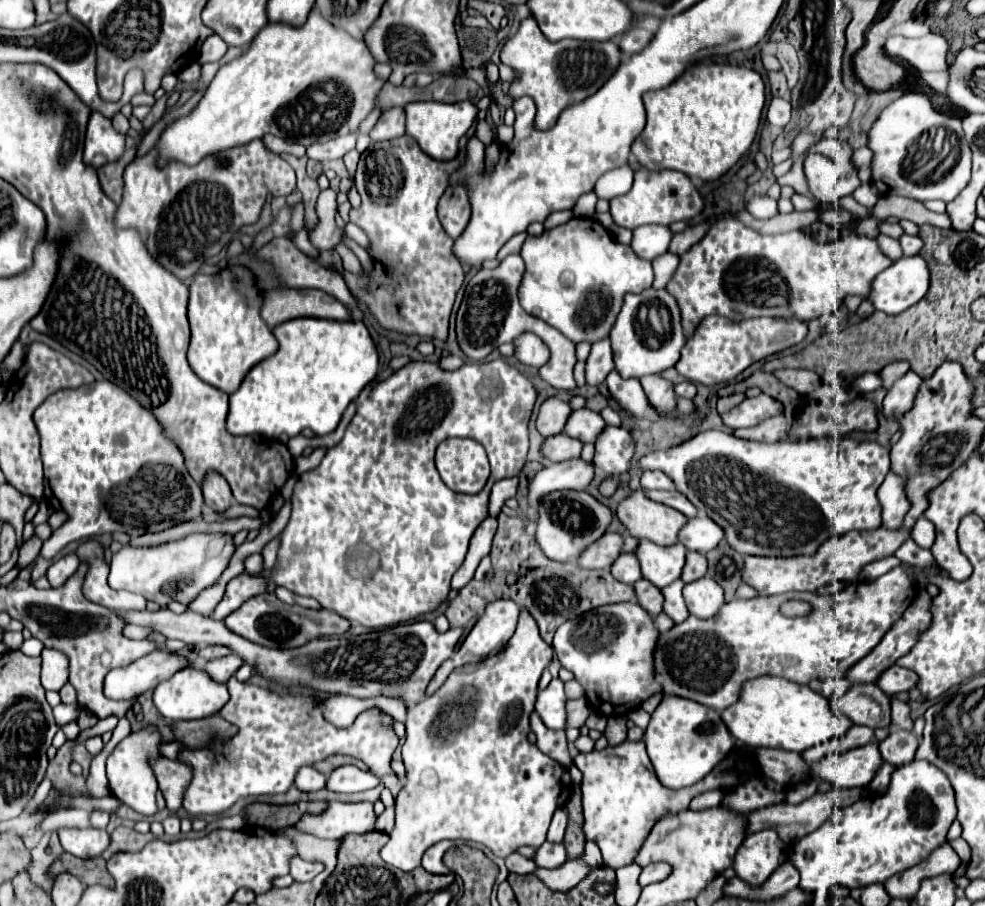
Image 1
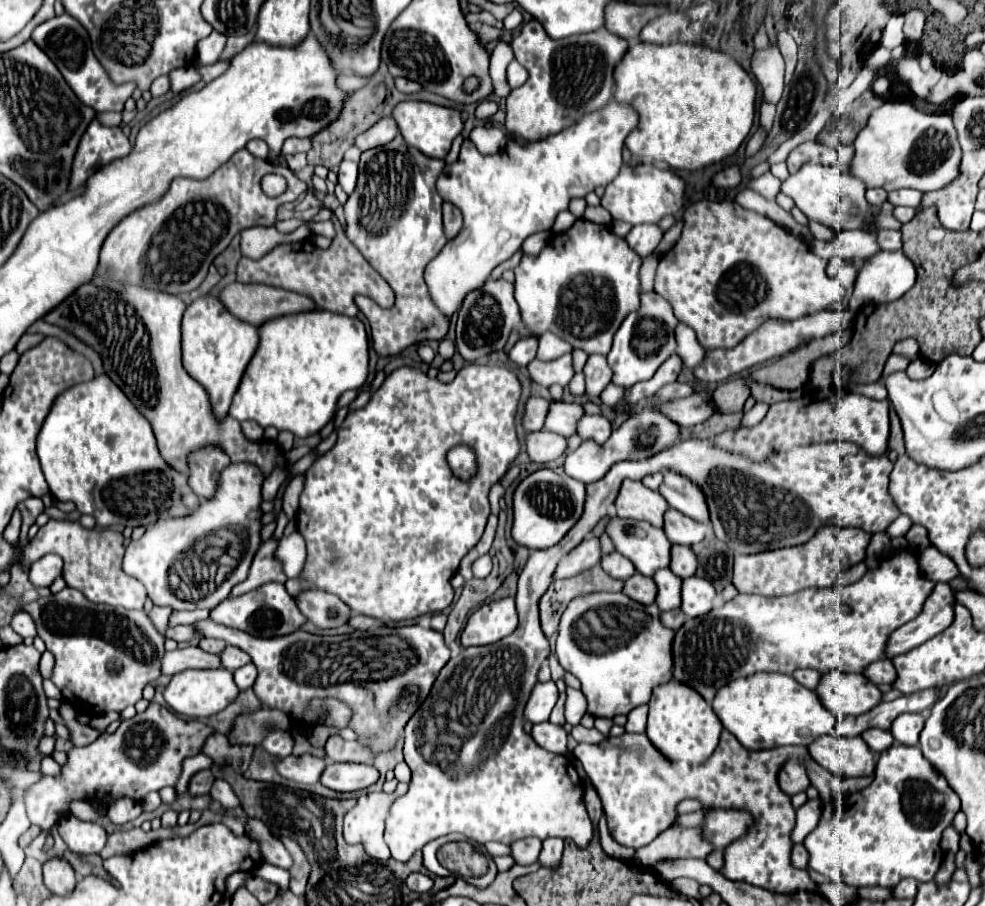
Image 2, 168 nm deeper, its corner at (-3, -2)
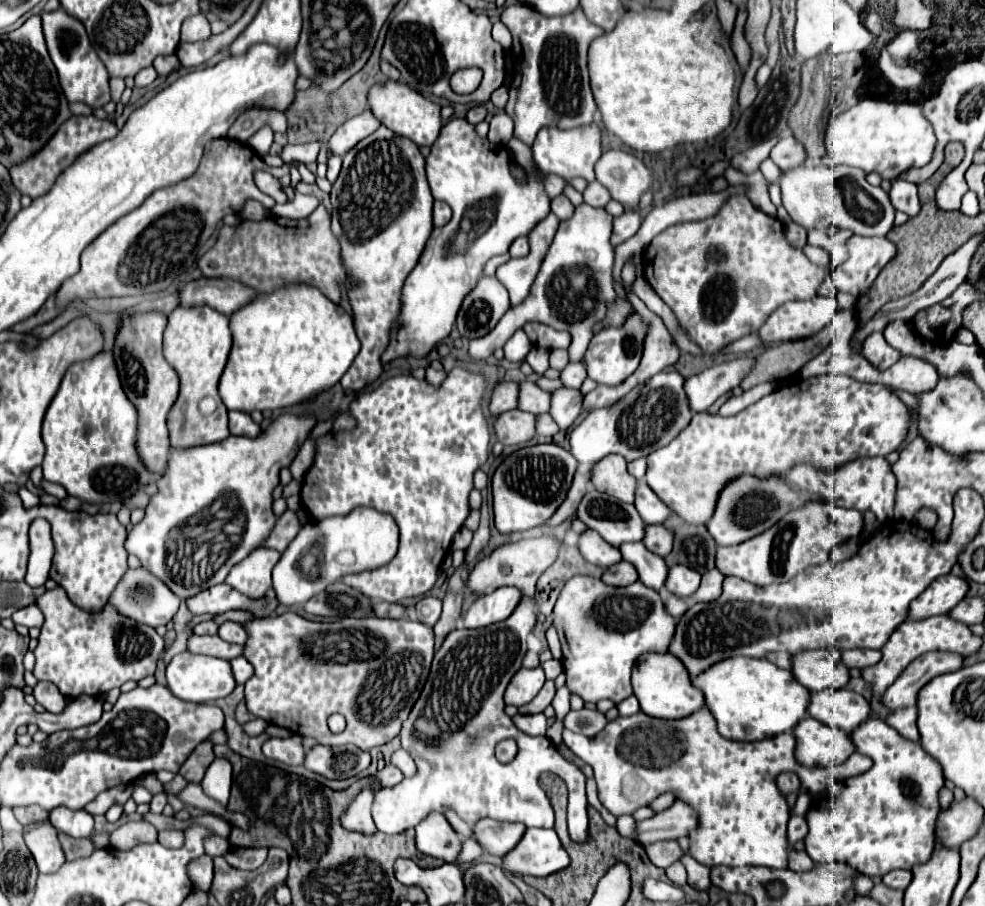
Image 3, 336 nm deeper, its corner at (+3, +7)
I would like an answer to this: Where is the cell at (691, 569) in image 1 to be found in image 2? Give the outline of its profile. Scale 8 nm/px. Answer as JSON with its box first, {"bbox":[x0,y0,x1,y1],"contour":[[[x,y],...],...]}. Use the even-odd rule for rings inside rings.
{"bbox":[671,544,697,578],"contour":[[[673,544],[671,546],[671,572],[675,572],[679,578],[687,578],[693,576],[697,570],[697,558],[693,554],[693,550],[689,546],[679,546]]]}

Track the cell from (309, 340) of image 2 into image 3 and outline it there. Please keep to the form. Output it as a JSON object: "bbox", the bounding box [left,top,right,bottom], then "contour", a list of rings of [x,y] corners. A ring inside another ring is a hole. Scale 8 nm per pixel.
{"bbox":[219,285,359,413],"contour":[[[293,285],[293,289],[279,289],[271,295],[261,293],[257,301],[251,301],[245,305],[245,309],[233,313],[231,329],[233,349],[229,355],[229,365],[221,375],[219,387],[219,395],[229,411],[233,409],[251,413],[307,405],[315,401],[323,391],[339,383],[359,353],[359,339],[355,335],[353,317],[313,287]]]}

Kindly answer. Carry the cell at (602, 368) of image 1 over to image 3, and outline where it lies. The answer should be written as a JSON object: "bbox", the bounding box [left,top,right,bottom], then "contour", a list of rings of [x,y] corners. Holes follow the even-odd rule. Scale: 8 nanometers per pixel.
{"bbox":[561,361,587,389],"contour":[[[577,361],[577,363],[569,363],[563,371],[561,371],[561,381],[565,387],[571,389],[581,389],[583,381],[585,381],[587,373],[585,373],[585,363]]]}

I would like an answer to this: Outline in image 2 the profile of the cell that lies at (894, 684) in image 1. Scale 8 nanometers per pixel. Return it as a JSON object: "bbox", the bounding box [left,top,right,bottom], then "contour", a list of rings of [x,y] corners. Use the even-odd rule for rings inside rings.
{"bbox":[863,660,897,684],"contour":[[[877,660],[863,670],[863,676],[875,684],[893,684],[897,674],[891,660]]]}

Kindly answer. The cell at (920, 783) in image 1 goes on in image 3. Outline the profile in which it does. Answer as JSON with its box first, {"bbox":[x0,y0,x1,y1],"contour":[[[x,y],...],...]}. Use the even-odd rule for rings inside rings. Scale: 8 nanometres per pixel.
{"bbox":[805,717,945,877],"contour":[[[869,717],[857,733],[851,733],[857,753],[873,759],[873,767],[865,775],[851,777],[829,801],[827,807],[815,807],[805,815],[809,833],[805,851],[815,863],[845,863],[867,877],[883,877],[893,869],[911,869],[931,859],[935,849],[935,823],[939,815],[939,791],[945,787],[941,765],[929,757],[919,743],[901,737],[883,719]]]}

